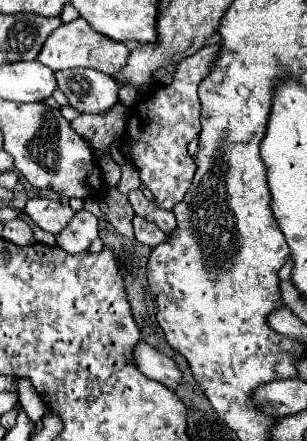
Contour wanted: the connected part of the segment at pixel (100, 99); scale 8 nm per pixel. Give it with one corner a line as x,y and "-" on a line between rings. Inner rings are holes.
67,69
67,71
59,71
55,73
57,79
57,87
65,93
65,97
69,99
69,105
73,109
77,109
79,113
89,113
89,115
105,115
109,113
119,97
119,85
105,73
97,71
97,69
-
73,75
83,75
89,81
89,91
85,95
75,95
69,89
69,79

